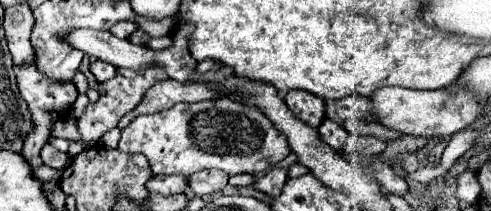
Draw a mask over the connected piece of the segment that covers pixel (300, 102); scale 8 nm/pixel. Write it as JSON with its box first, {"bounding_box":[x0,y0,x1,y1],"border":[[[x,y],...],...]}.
{"bounding_box":[286,90,324,128],"border":[[[292,90],[286,94],[288,108],[294,112],[296,118],[300,118],[304,124],[318,128],[324,120],[324,100],[318,96],[304,92],[304,90]]]}

